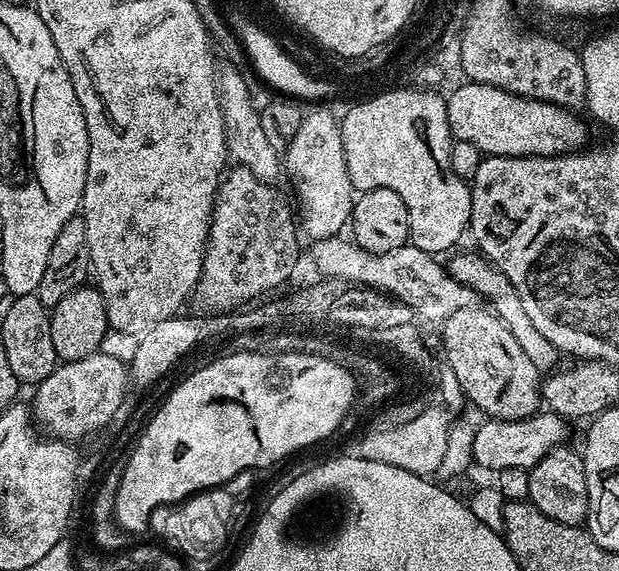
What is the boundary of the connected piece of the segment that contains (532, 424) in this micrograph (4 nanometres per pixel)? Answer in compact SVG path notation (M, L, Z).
M537 412L530 418L518 420L494 418L486 420L476 432L475 442L472 444L473 465L483 466L491 472L504 468L529 470L537 462L544 460L548 452L552 452L567 441L566 426L568 426L567 419L553 412Z

